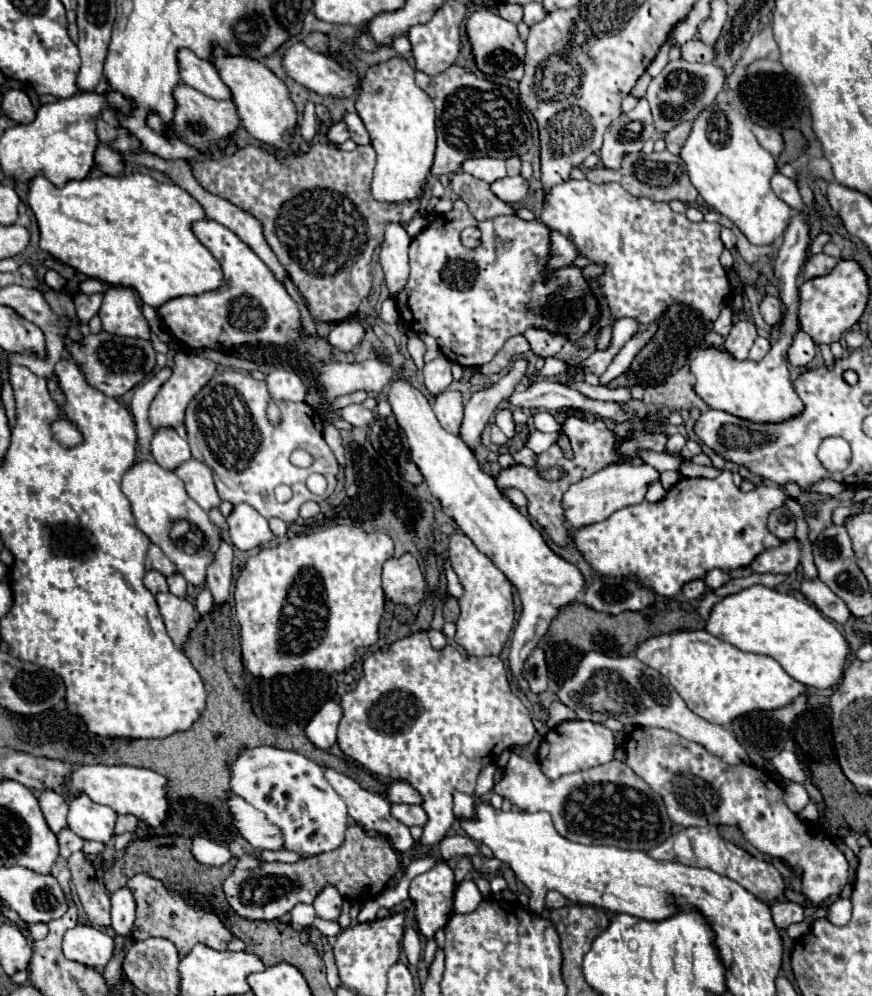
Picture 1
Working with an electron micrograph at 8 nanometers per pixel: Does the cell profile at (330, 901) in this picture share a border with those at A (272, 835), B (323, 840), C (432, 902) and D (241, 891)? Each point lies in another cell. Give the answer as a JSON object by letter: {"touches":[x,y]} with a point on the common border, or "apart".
{"A":"apart","B":"apart","C":"apart","D":{"touches":[331,886]}}

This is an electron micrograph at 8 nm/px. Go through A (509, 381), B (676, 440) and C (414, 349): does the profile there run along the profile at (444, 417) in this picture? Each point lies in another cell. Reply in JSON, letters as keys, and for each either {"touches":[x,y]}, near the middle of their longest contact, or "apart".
{"A":{"touches":[462,417]},"B":"apart","C":"apart"}

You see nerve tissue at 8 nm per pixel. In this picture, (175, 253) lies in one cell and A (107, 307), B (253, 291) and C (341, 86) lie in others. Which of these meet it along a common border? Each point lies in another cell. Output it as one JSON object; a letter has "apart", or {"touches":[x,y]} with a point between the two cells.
{"A":{"touches":[127,286]},"B":{"touches":[211,256]},"C":"apart"}

